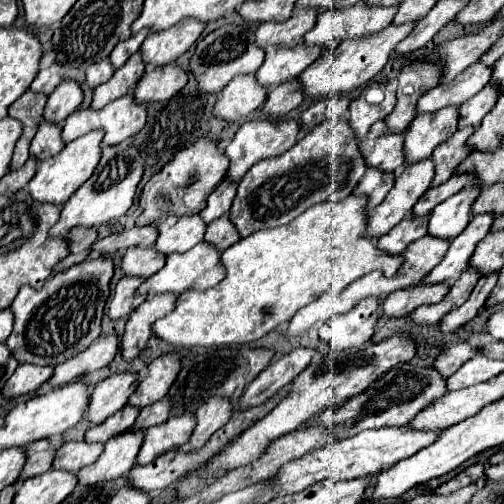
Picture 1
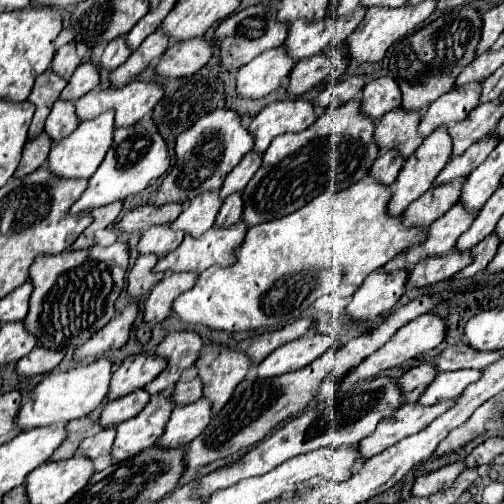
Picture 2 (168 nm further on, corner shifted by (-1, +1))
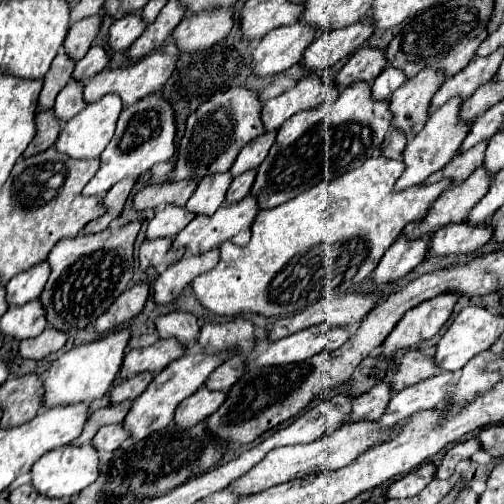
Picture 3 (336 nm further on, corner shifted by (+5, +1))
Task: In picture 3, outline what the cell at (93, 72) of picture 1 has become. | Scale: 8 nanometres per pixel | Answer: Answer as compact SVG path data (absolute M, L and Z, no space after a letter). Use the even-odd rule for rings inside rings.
M140 11L134 13L126 13L122 19L118 19L112 27L110 27L110 47L114 51L126 51L146 29L146 21L142 17Z

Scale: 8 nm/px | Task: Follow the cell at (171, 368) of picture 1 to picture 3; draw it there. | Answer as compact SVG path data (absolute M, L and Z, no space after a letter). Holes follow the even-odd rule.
M172 311L166 315L156 317L156 329L162 339L166 337L176 337L180 339L186 347L192 347L196 337L198 337L198 319L192 313L186 311Z

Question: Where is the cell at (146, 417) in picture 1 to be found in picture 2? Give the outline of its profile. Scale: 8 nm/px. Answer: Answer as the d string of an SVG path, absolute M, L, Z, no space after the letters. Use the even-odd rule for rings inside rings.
M196 377L192 381L178 381L174 391L172 391L172 403L174 405L188 405L188 403L194 403L202 397L202 381Z

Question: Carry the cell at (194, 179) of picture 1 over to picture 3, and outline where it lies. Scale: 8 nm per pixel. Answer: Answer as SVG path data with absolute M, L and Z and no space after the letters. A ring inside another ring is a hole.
M230 87L224 93L212 95L206 103L194 111L186 123L186 133L178 149L178 161L172 173L172 181L182 179L202 179L212 173L228 171L238 157L240 149L264 135L264 125L260 119L262 103L258 99L258 93L250 91L248 87Z

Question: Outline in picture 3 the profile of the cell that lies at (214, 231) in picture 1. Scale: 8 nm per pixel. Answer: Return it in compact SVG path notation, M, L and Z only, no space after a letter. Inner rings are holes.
M250 169L250 171L234 177L234 181L232 181L232 185L230 185L228 193L226 193L224 205L236 203L240 197L246 197L248 191L250 191L250 187L252 187L252 183L254 183L254 179L256 179L256 169Z

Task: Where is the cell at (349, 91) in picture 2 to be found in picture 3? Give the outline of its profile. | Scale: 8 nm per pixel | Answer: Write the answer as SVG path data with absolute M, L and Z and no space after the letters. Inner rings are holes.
M362 47L342 67L342 71L336 77L336 85L342 89L354 81L372 81L374 77L378 77L382 73L386 63L388 61L386 61L386 55L382 49Z

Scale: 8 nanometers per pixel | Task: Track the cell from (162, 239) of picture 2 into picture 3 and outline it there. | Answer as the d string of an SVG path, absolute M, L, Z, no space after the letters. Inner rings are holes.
M180 205L162 207L156 211L156 217L150 221L150 225L146 229L146 237L148 239L174 237L174 235L178 235L178 231L182 231L190 223L190 219L194 219L194 215L196 213L192 213Z

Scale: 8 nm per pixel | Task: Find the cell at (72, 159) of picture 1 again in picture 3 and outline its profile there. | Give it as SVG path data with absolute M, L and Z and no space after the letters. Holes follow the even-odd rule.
M108 93L102 99L88 103L84 107L84 111L80 111L78 115L74 115L60 131L60 137L56 141L56 149L74 157L74 159L92 159L92 157L100 157L100 153L106 149L106 145L110 143L114 129L116 129L116 121L120 111L124 109L122 99L116 93Z

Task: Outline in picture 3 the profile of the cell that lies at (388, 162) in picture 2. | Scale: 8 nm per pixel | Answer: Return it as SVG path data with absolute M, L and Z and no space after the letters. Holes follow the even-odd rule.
M390 129L390 135L386 135L384 143L382 143L382 155L390 157L390 159L398 159L406 147L406 135L402 131Z

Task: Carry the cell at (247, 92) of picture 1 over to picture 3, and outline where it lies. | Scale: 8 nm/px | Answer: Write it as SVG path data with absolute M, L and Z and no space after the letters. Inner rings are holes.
M302 21L270 31L254 49L254 73L276 75L290 69L302 59L304 49L316 39L316 33L316 27Z

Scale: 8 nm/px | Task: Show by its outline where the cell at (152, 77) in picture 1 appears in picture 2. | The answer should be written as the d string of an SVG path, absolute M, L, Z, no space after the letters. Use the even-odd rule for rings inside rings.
M202 37L174 43L166 49L160 63L156 65L156 75L164 79L182 79L194 75L212 57L212 45Z

